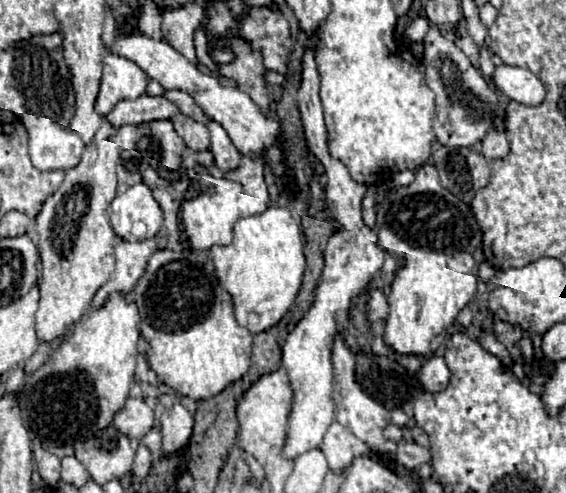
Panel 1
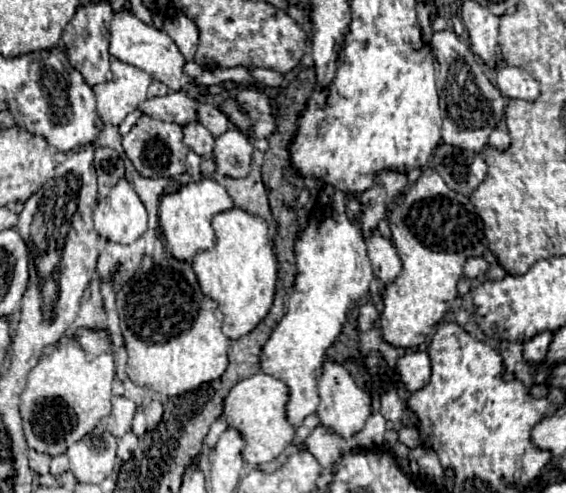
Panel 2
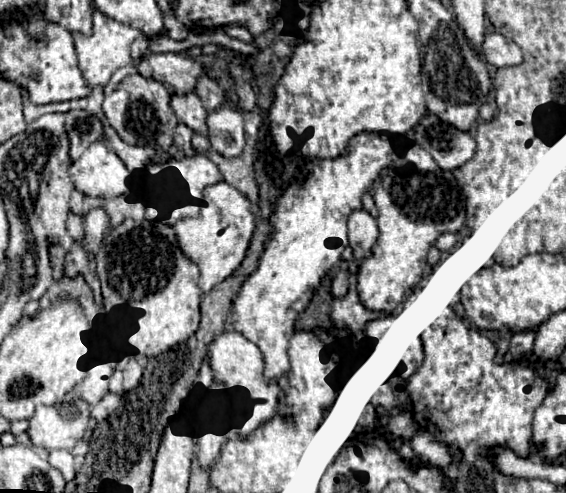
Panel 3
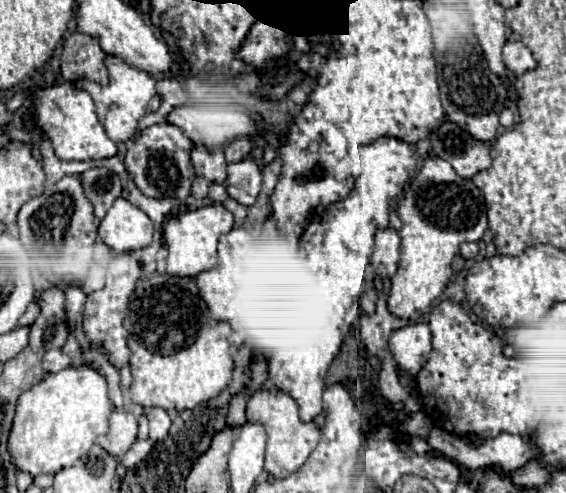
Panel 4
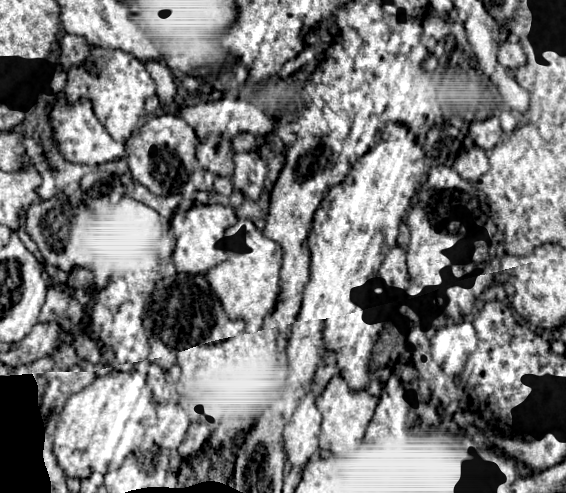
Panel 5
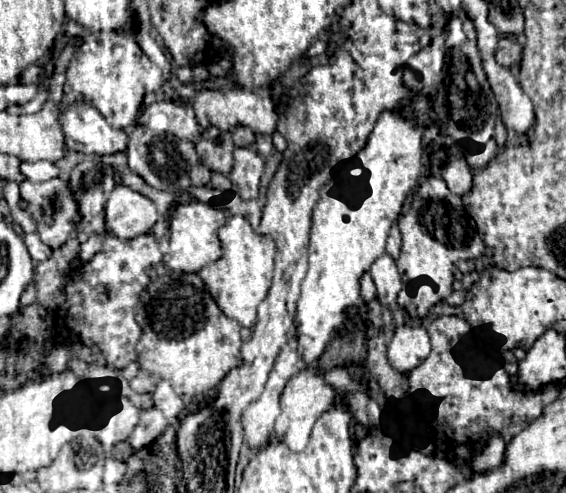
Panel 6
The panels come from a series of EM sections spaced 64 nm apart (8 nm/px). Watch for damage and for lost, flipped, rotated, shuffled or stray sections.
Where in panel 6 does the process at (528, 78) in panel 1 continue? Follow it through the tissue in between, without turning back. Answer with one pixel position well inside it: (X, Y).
(510, 53)

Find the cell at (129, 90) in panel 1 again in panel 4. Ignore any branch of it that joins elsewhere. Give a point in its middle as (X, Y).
(122, 105)

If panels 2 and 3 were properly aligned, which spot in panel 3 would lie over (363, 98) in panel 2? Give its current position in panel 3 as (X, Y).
(343, 68)

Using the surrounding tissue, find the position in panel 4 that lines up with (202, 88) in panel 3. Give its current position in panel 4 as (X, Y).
(222, 139)

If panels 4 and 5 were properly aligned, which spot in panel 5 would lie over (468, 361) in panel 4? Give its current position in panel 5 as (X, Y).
(515, 361)

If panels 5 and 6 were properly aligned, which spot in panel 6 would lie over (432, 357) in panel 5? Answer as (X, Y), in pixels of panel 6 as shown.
(386, 360)

